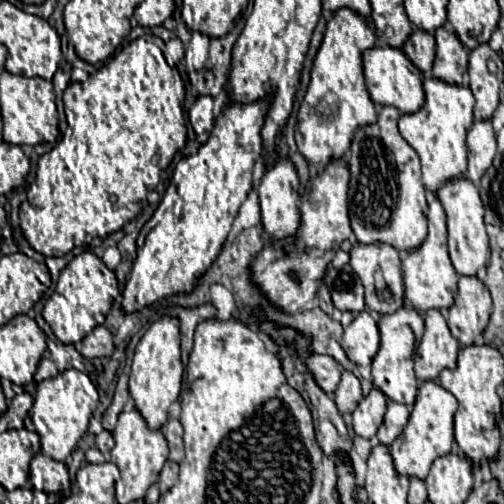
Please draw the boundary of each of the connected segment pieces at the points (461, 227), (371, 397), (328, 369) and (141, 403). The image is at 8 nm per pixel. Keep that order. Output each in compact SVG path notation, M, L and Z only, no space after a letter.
M458 176L458 178L448 180L446 184L442 184L442 188L438 188L436 196L442 202L442 206L446 210L446 216L448 216L450 260L452 260L458 274L474 276L478 272L478 268L486 266L486 262L490 258L488 236L486 236L486 226L484 226L484 206L482 206L478 188L466 176Z
M372 388L372 392L352 412L354 432L362 438L372 438L378 426L382 424L384 412L386 412L386 396L378 388Z
M310 354L306 358L306 368L314 376L316 384L326 392L332 394L340 382L340 370L334 358L330 356L320 356L320 354Z
M160 318L154 322L140 344L136 346L132 372L130 372L130 396L134 400L136 410L142 414L150 430L160 430L170 418L170 406L178 400L182 386L182 362L180 362L180 334L176 318Z

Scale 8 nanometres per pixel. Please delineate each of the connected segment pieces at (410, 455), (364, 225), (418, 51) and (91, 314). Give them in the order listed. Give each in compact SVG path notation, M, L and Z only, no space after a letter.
M434 380L420 382L418 396L416 396L414 408L410 412L410 420L408 420L406 428L402 430L402 434L388 446L398 474L416 476L416 478L424 480L430 470L430 464L438 456L444 456L452 450L456 408L458 408L458 402L454 400L454 396L450 392L446 392L438 382L434 382Z
M382 106L378 120L354 134L348 166L350 190L348 208L352 230L362 244L386 242L396 250L410 250L426 238L426 196L420 176L420 160L414 148L398 132L400 112L394 106Z
M414 30L408 40L404 42L402 50L406 52L406 56L412 60L412 64L422 72L422 74L430 74L432 72L432 62L434 62L434 36L430 32L422 32L422 30Z
M82 252L74 256L72 262L62 270L54 294L44 304L44 320L50 324L60 342L76 344L90 330L104 324L112 302L119 296L120 289L115 273L96 254Z

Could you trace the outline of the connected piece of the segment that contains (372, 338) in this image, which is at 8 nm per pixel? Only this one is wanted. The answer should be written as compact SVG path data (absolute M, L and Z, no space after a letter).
M362 310L360 314L354 316L352 324L344 330L342 348L352 362L366 366L376 356L378 344L380 344L380 334L378 334L376 320L366 310Z

